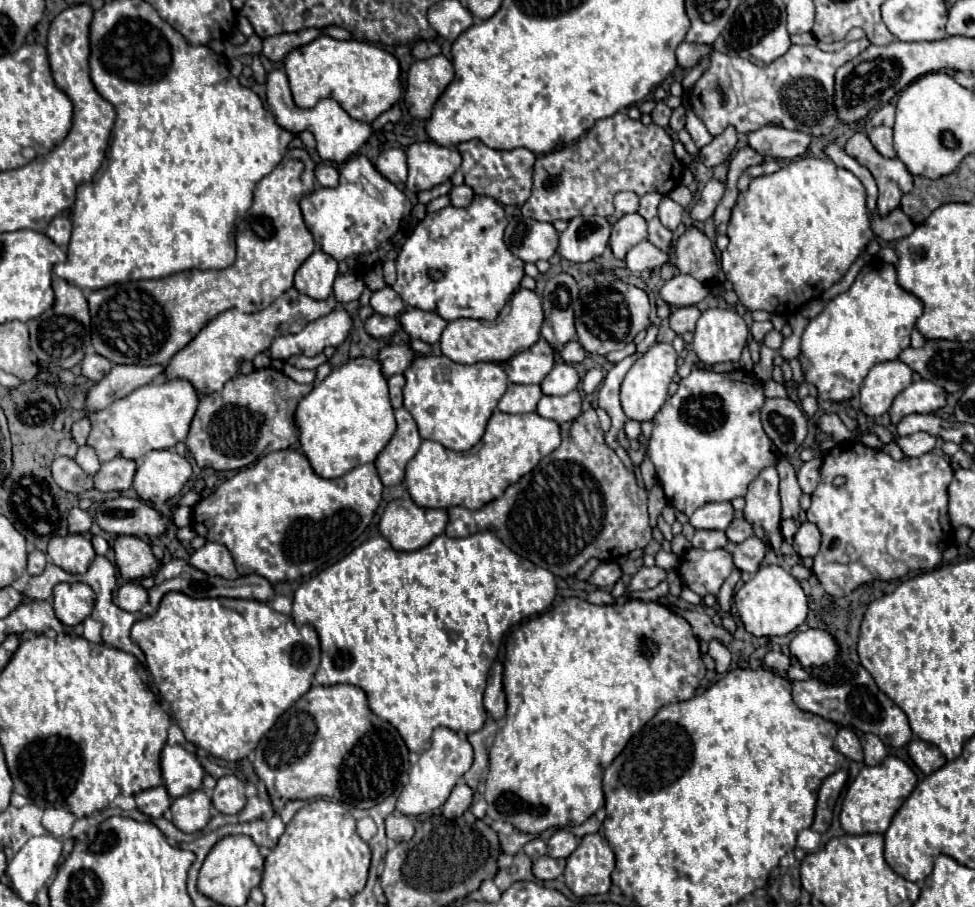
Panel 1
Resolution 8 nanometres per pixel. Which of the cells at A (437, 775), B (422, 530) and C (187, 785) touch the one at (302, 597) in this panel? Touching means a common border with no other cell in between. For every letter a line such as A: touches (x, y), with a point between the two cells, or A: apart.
A: touches (448, 729)
B: touches (404, 550)
C: apart

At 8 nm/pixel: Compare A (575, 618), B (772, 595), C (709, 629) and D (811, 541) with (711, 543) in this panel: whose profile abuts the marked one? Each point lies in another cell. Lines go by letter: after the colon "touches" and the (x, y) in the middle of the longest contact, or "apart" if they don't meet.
A: apart
B: apart
C: apart
D: apart

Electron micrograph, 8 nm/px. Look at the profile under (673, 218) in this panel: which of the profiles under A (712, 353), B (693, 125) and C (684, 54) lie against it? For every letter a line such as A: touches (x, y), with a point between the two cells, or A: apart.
A: apart
B: apart
C: apart

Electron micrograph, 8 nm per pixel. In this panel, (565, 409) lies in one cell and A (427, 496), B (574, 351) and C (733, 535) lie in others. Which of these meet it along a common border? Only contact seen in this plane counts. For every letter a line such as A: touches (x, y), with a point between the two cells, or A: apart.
A: touches (548, 419)
B: apart
C: apart

